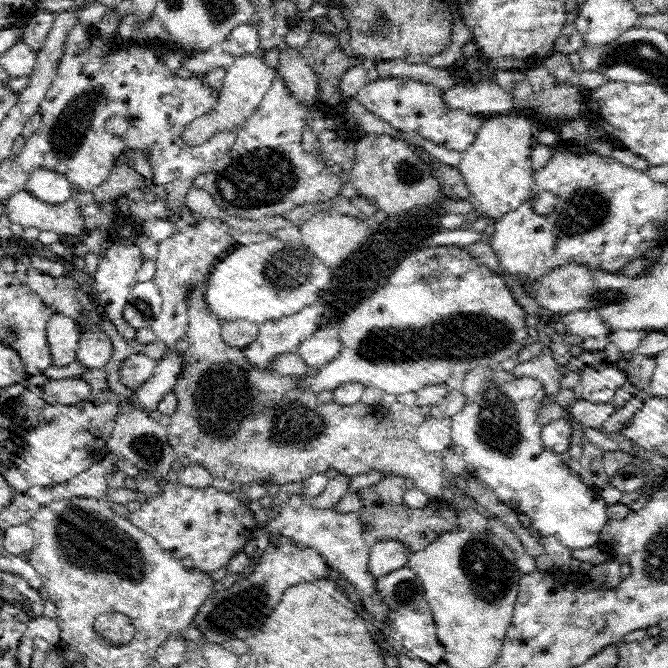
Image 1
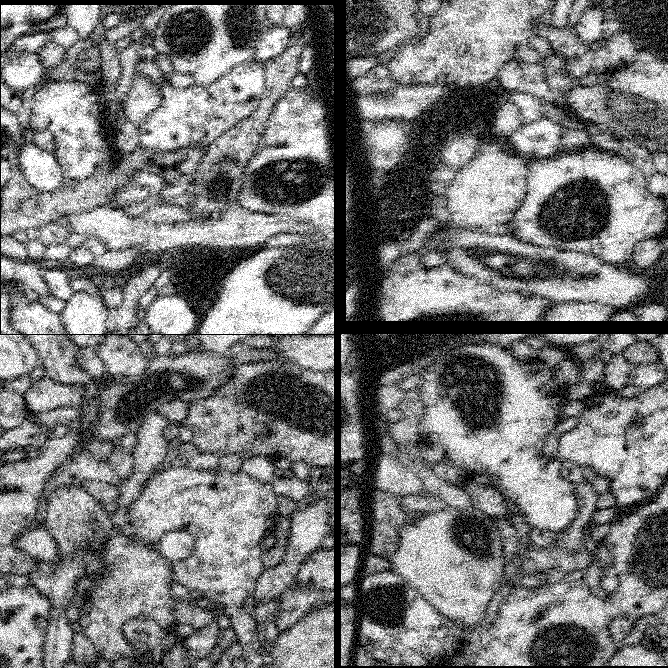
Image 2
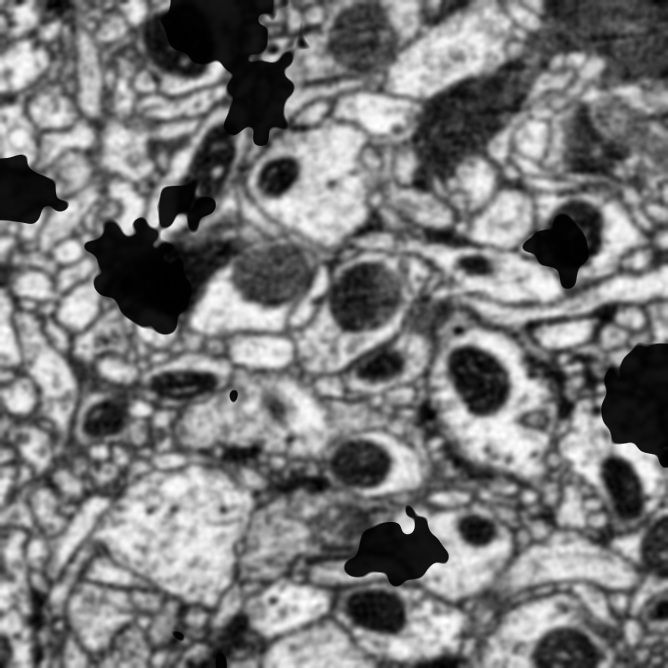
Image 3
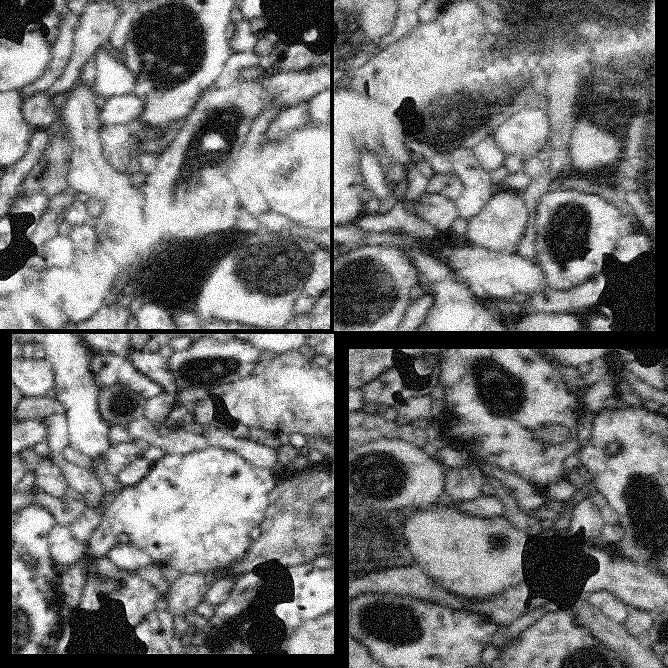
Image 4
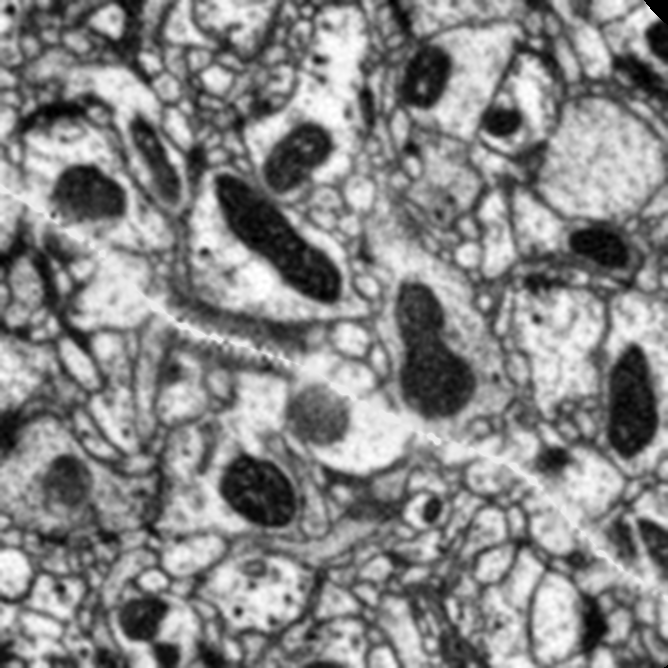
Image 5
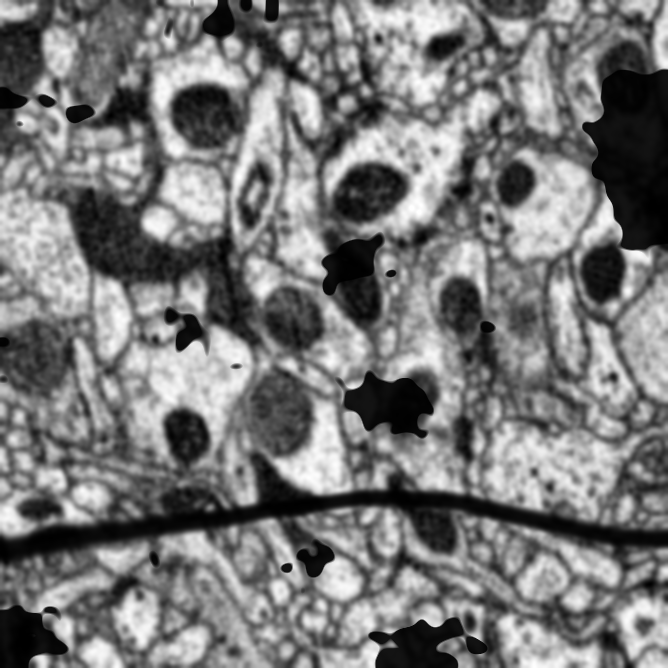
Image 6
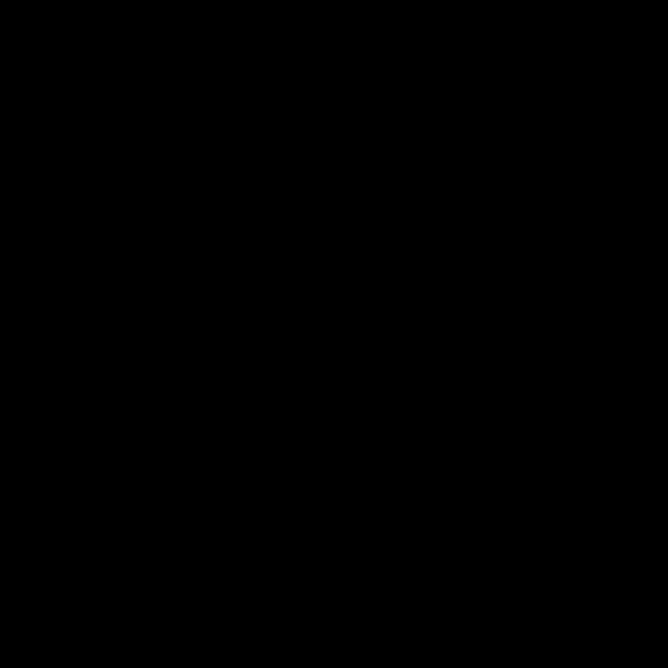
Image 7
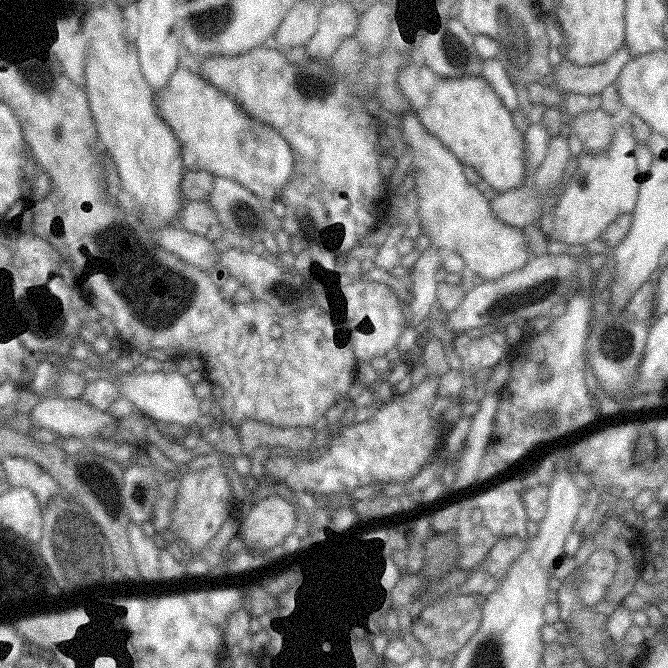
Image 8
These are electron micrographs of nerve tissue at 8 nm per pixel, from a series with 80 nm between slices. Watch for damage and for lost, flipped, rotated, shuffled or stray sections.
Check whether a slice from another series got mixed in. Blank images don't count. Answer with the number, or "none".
8

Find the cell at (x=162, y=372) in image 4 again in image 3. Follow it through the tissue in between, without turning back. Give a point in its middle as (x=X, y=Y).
(x=113, y=368)

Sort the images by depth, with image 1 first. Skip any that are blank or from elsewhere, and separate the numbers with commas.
1, 5, 2, 6, 3, 4

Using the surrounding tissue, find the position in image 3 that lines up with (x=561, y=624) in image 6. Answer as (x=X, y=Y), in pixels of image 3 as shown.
(x=8, y=528)

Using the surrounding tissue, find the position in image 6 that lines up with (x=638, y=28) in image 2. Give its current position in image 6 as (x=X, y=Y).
(x=11, y=70)

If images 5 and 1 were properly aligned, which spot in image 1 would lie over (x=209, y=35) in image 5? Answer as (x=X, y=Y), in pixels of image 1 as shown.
(x=641, y=404)

